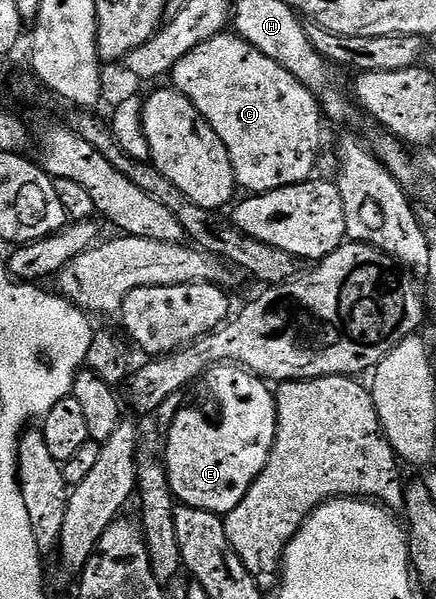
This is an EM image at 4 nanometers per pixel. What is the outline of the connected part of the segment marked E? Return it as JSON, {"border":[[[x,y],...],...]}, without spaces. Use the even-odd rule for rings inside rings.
{"border":[[[214,366],[205,376],[206,382],[212,400],[219,405],[219,423],[210,422],[199,410],[184,408],[173,421],[171,429],[166,431],[165,465],[176,499],[182,505],[226,516],[233,512],[233,508],[237,508],[237,504],[241,504],[241,500],[245,500],[249,488],[257,480],[257,476],[261,476],[275,443],[279,416],[272,387],[258,374],[252,374],[242,366]]]}

